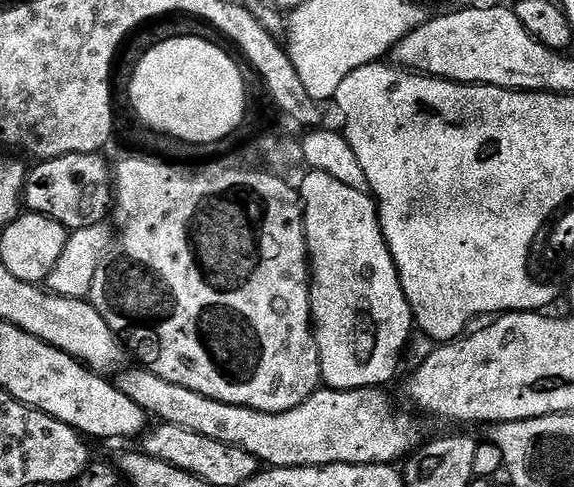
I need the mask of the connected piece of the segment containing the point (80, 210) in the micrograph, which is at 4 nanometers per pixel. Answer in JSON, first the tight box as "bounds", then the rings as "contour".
{"bounds":[22,152,113,231],"contour":[[[102,152],[97,153],[70,153],[60,157],[49,157],[38,162],[36,169],[32,168],[27,174],[27,183],[23,186],[22,204],[30,212],[39,213],[43,217],[61,223],[68,231],[81,227],[98,225],[108,216],[113,205],[113,169],[103,158]]]}

